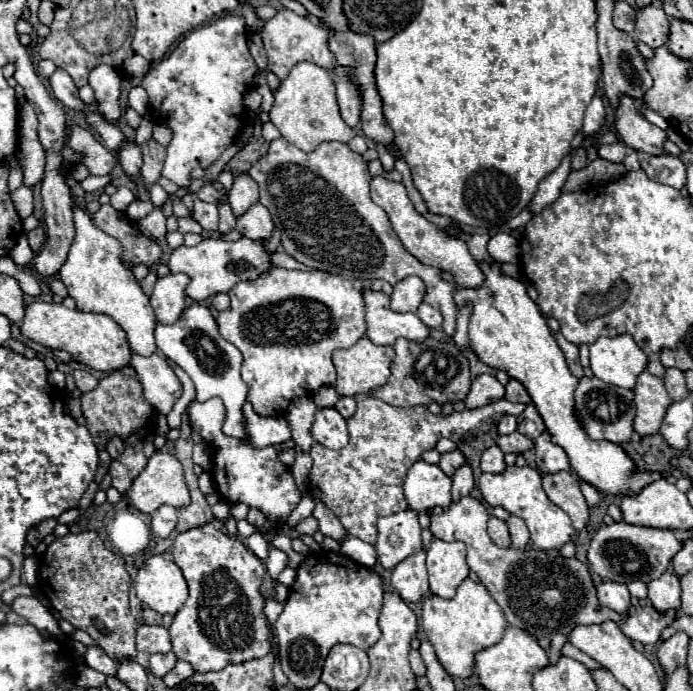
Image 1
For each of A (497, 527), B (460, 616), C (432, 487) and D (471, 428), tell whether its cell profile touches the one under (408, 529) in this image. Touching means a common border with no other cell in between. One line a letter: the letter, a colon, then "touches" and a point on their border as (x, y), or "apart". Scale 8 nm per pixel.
A: apart
B: apart
C: touches (413, 510)
D: touches (385, 515)

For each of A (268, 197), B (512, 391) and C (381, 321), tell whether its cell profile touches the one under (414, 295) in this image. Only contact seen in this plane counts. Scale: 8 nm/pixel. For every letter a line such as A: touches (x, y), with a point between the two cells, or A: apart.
A: touches (417, 277)
B: apart
C: touches (396, 311)

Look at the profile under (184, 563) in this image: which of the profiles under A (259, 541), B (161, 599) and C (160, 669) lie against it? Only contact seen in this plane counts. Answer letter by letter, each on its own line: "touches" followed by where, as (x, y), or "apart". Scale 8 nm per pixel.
A: touches (252, 551)
B: touches (185, 581)
C: touches (174, 654)

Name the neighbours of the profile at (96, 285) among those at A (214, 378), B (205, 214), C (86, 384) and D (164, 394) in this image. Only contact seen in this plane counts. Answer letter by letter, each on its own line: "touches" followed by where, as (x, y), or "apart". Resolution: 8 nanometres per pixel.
A: touches (154, 338)
B: apart
C: apart
D: touches (144, 355)

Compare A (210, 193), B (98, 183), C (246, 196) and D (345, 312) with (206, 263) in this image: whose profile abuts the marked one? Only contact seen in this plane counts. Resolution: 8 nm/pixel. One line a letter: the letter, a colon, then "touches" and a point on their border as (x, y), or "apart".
A: apart
B: apart
C: apart
D: touches (250, 279)

